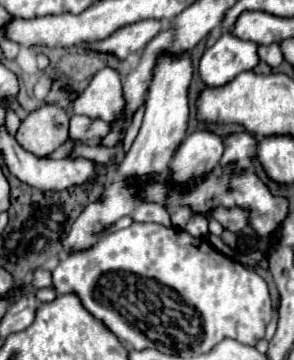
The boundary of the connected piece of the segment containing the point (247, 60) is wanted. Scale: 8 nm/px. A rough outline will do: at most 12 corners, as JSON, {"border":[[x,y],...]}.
{"border":[[222,33],[204,51],[200,77],[224,87],[254,69],[258,43]]}

